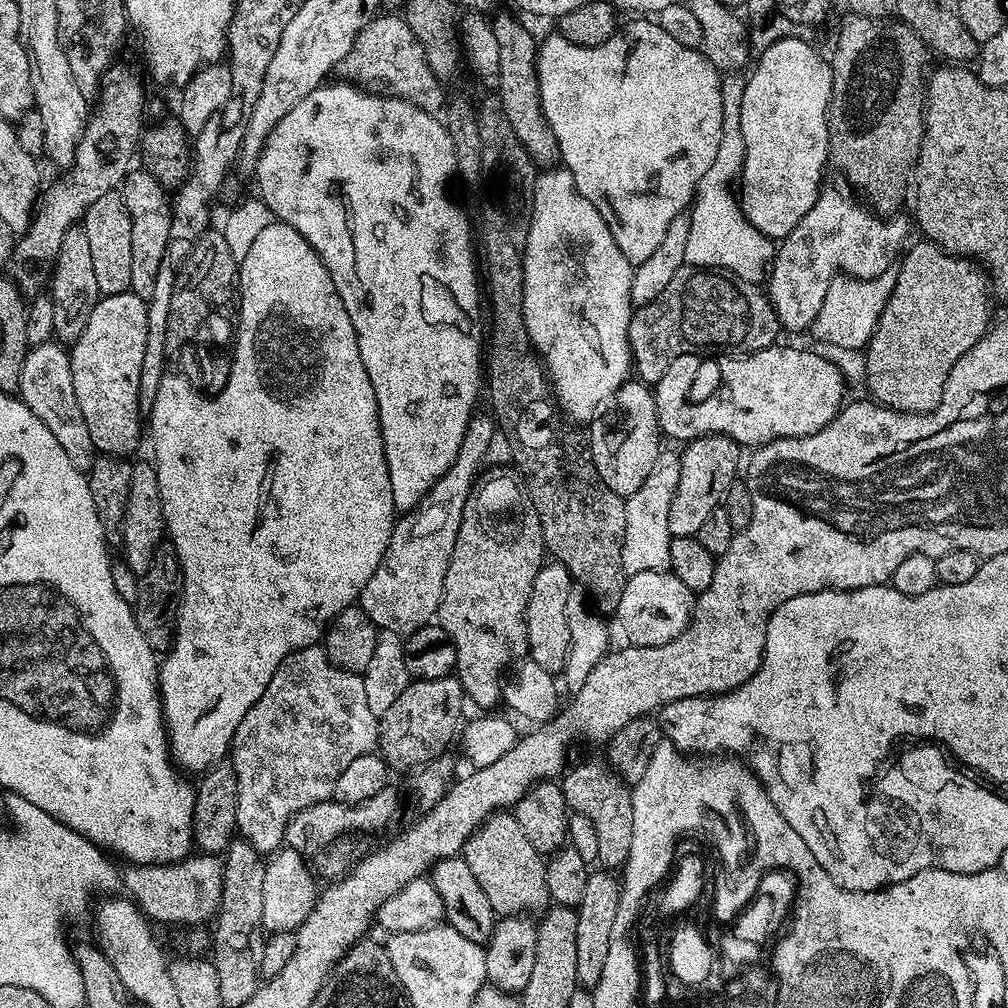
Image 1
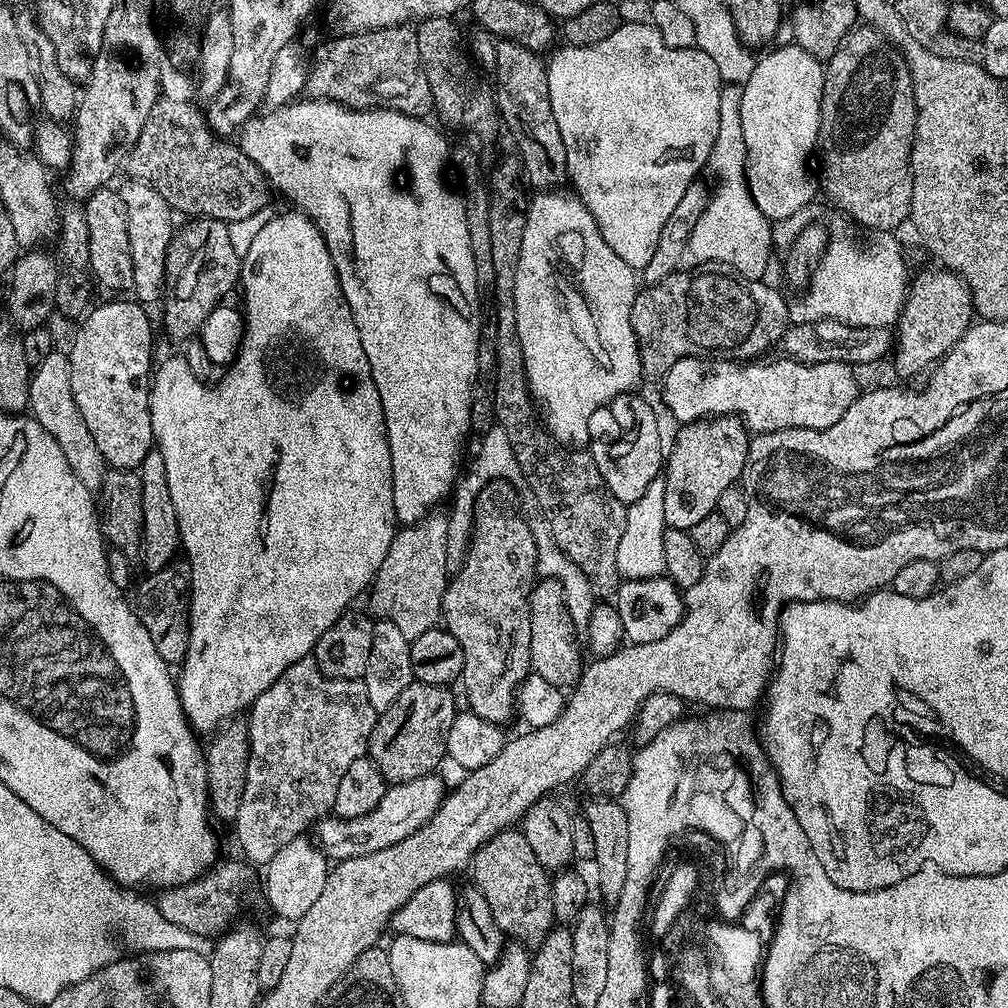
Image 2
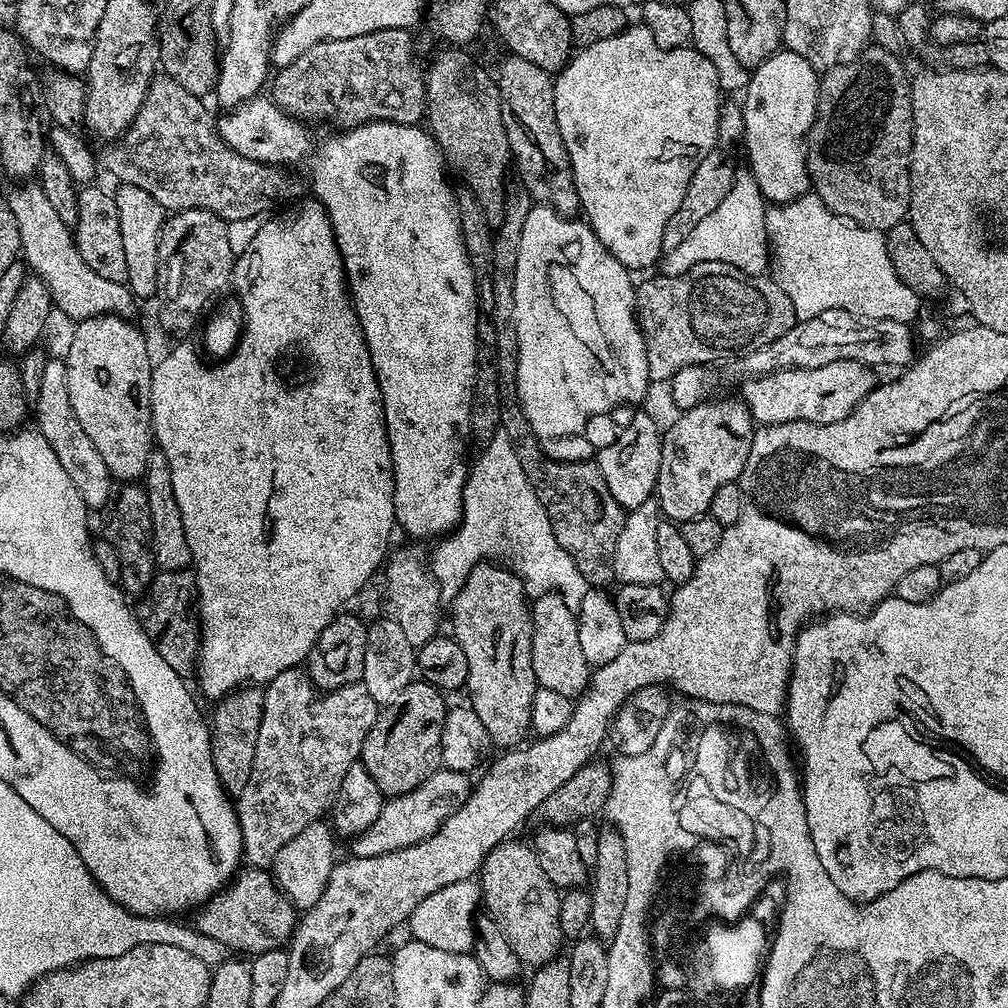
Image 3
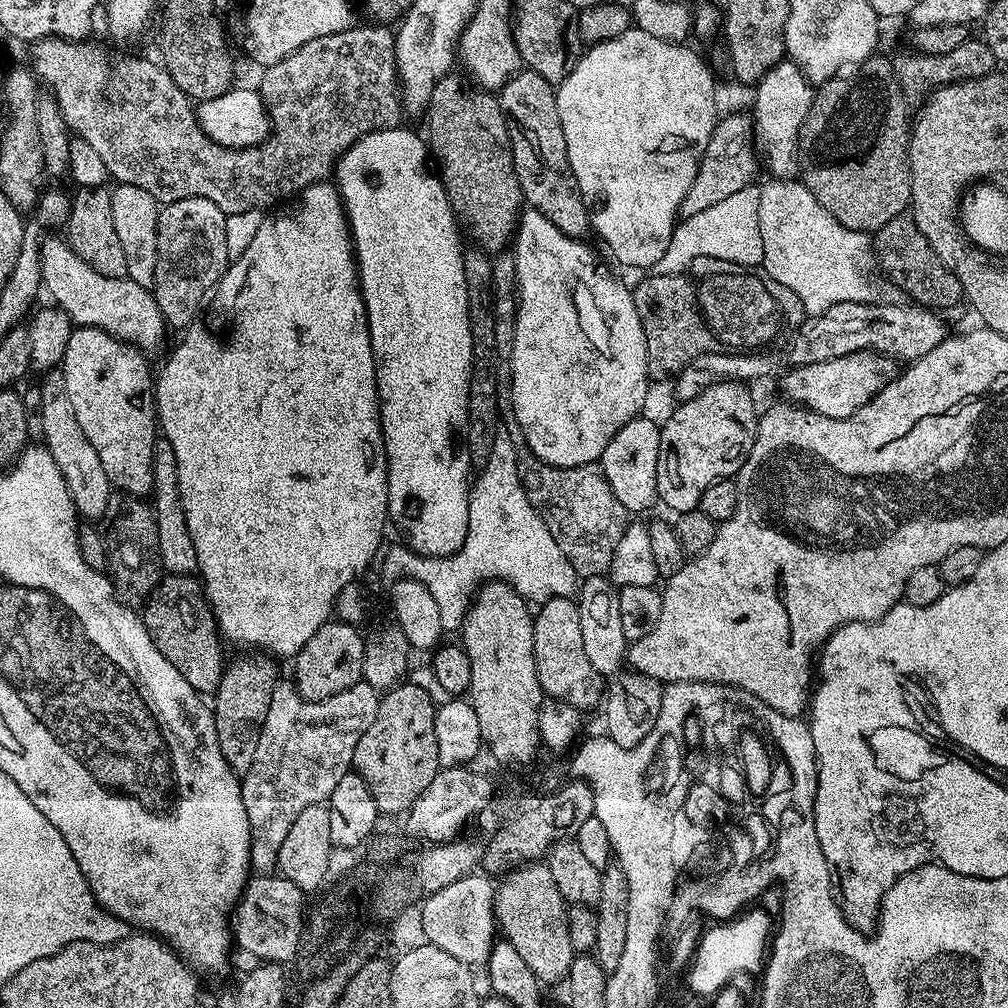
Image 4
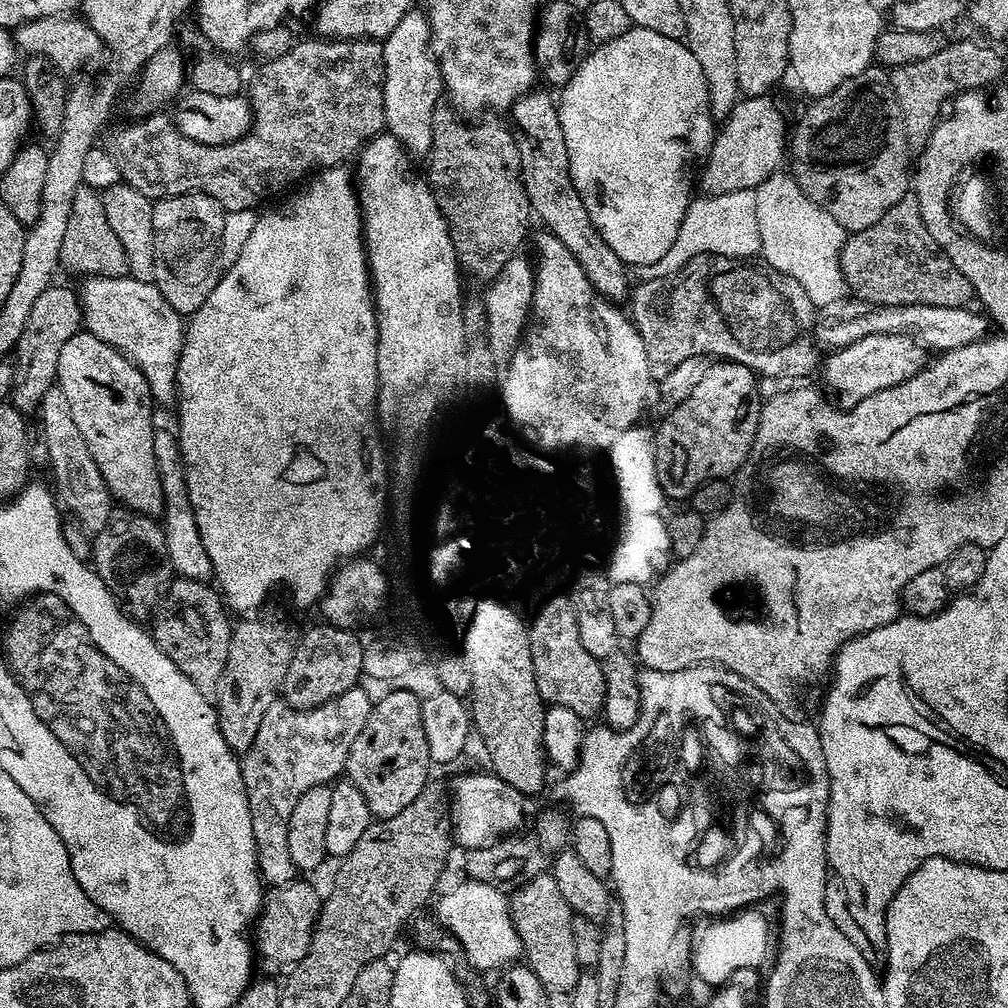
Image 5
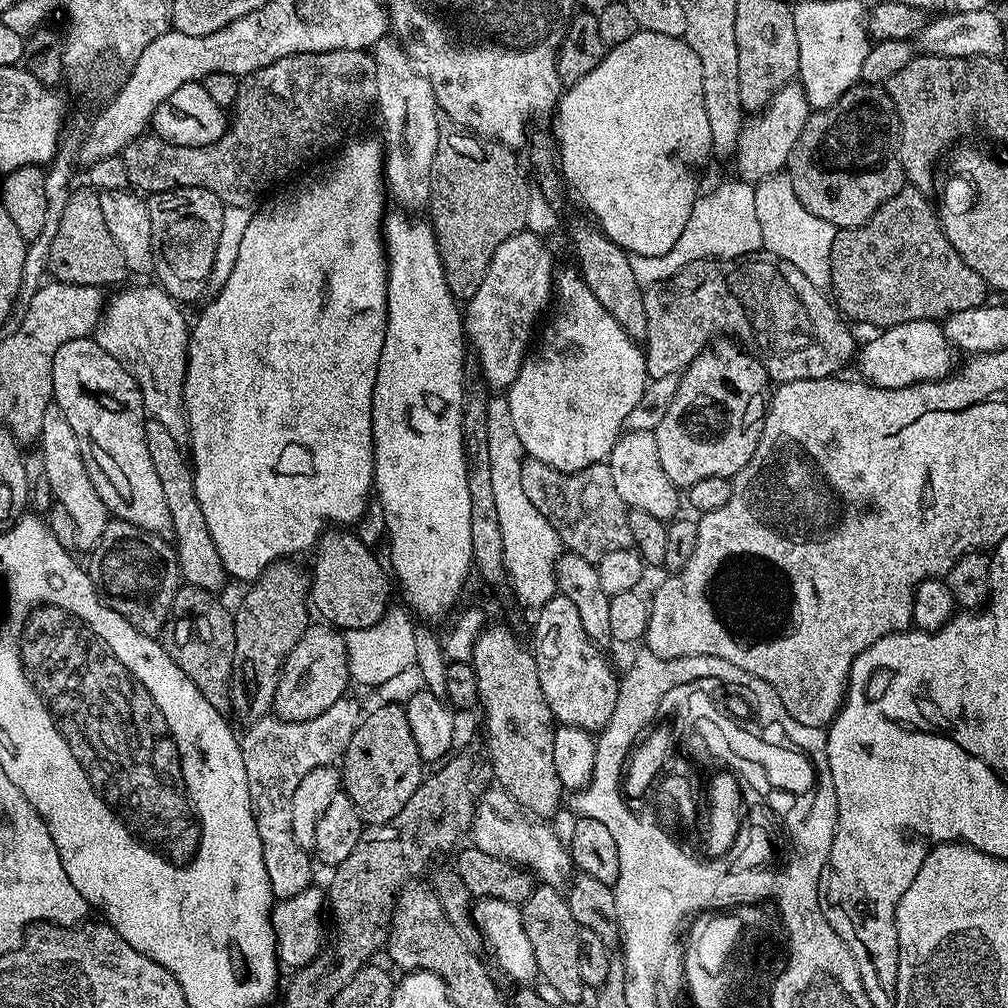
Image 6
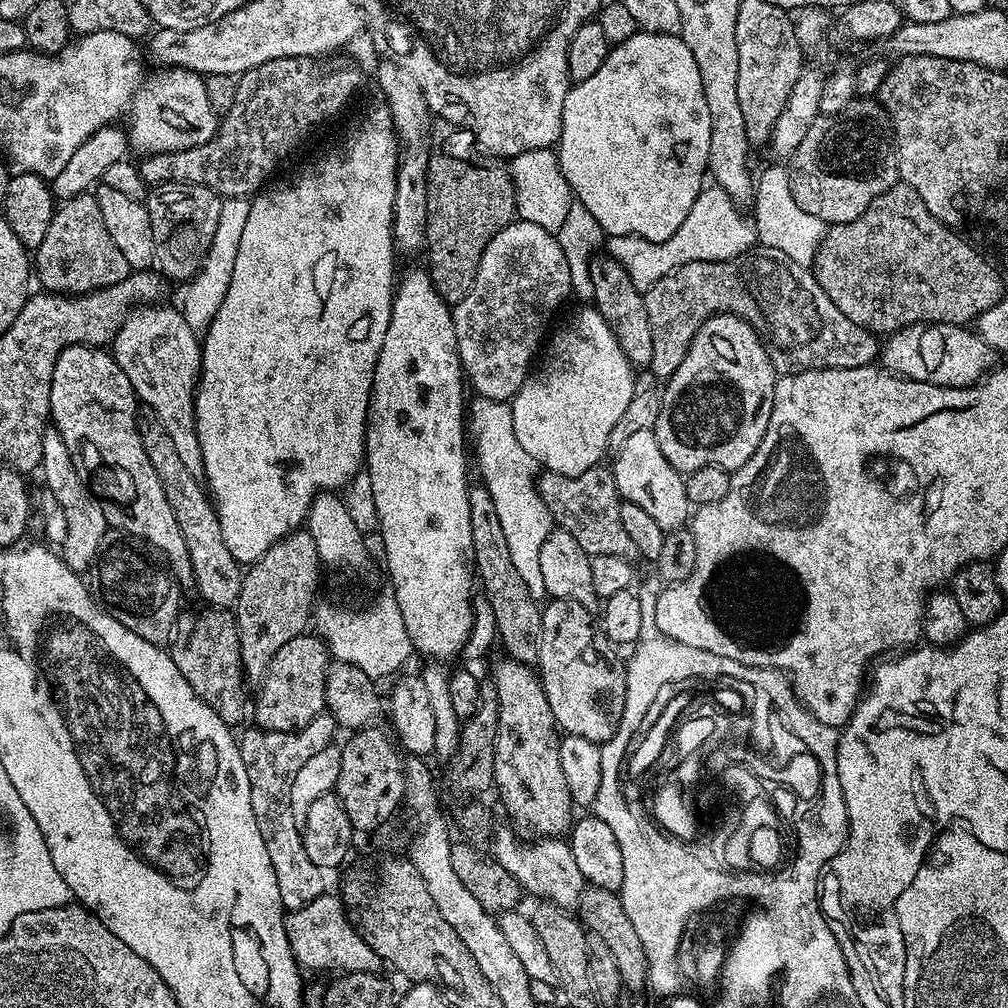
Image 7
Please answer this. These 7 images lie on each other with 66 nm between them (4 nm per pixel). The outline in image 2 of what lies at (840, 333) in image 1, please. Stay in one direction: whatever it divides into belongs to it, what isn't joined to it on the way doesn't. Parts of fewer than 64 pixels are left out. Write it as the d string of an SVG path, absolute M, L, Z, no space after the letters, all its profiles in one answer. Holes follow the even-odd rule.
M893 231L877 233L873 237L874 247L862 249L850 240L831 239L813 271L810 292L805 294L799 312L791 313L791 321L798 324L813 324L816 321L837 320L840 324L852 328L893 327L901 314L910 287L910 272L908 276L902 248L895 236Z

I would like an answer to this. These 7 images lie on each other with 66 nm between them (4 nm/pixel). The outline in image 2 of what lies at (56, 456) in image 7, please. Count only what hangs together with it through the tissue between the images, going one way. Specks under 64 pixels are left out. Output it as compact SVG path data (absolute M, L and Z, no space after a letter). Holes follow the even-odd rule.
M54 350L42 358L30 372L30 398L28 408L33 420L37 420L58 442L66 462L70 462L70 470L82 486L96 490L99 489L106 471L102 458L102 450L98 450L90 430L86 430L86 422L82 422L82 414L78 410L78 402L74 402L74 394L70 390L70 362L63 351Z

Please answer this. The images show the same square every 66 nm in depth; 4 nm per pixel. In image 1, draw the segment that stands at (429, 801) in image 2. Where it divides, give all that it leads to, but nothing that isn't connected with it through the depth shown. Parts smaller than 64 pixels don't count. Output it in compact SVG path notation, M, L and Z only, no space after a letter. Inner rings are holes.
M389 786L378 790L374 798L366 798L361 804L343 804L333 798L314 806L306 806L306 810L298 810L298 814L294 814L286 826L284 844L295 852L319 854L338 840L353 834L364 834L360 832L376 832L379 828L386 827L400 808L400 796L394 788Z

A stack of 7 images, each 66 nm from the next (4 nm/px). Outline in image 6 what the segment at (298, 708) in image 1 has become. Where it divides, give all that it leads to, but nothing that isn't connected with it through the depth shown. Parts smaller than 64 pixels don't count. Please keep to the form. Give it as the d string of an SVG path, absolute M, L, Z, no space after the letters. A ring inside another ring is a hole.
M345 698L336 700L330 710L306 722L286 722L275 714L262 716L251 721L245 727L248 729L244 736L242 732L239 737L254 822L258 826L258 838L262 838L262 862L266 862L266 878L270 878L270 890L277 901L294 898L314 884L313 857L309 849L294 842L294 829L290 823L290 802L294 802L294 790L298 790L298 782L302 782L310 770L335 765L343 757L361 719L359 702Z

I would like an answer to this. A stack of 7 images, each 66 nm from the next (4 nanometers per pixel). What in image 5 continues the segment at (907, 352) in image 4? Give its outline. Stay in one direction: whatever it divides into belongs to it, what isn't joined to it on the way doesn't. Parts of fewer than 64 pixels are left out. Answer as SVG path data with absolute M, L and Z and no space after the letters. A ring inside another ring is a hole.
M847 302L839 305L840 313L833 320L817 323L814 340L826 350L839 350L858 342L860 338L880 334L903 334L914 338L933 353L949 352L958 346L970 346L985 339L990 332L990 320L987 315L972 312L971 307L951 308L950 306L882 306L863 302Z

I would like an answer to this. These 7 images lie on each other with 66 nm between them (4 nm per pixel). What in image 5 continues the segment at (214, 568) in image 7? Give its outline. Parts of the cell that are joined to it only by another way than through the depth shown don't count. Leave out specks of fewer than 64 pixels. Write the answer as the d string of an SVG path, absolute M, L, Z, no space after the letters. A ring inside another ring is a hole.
M157 427L154 431L154 458L158 462L158 474L162 482L164 495L164 514L162 527L166 538L166 550L170 554L173 573L177 577L185 576L191 580L205 582L213 579L210 556L202 546L202 538L198 534L198 522L194 522L194 510L190 506L190 494L186 490L186 474L184 460L180 457L180 441L175 431Z

